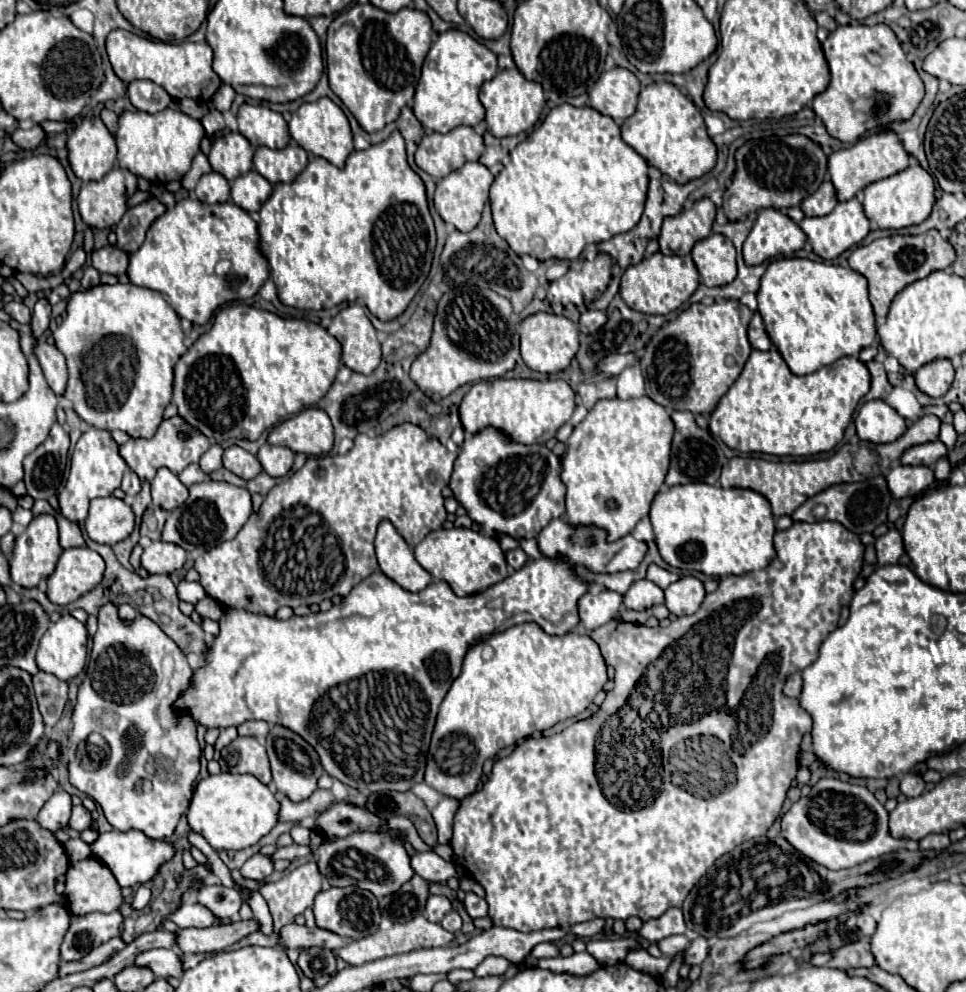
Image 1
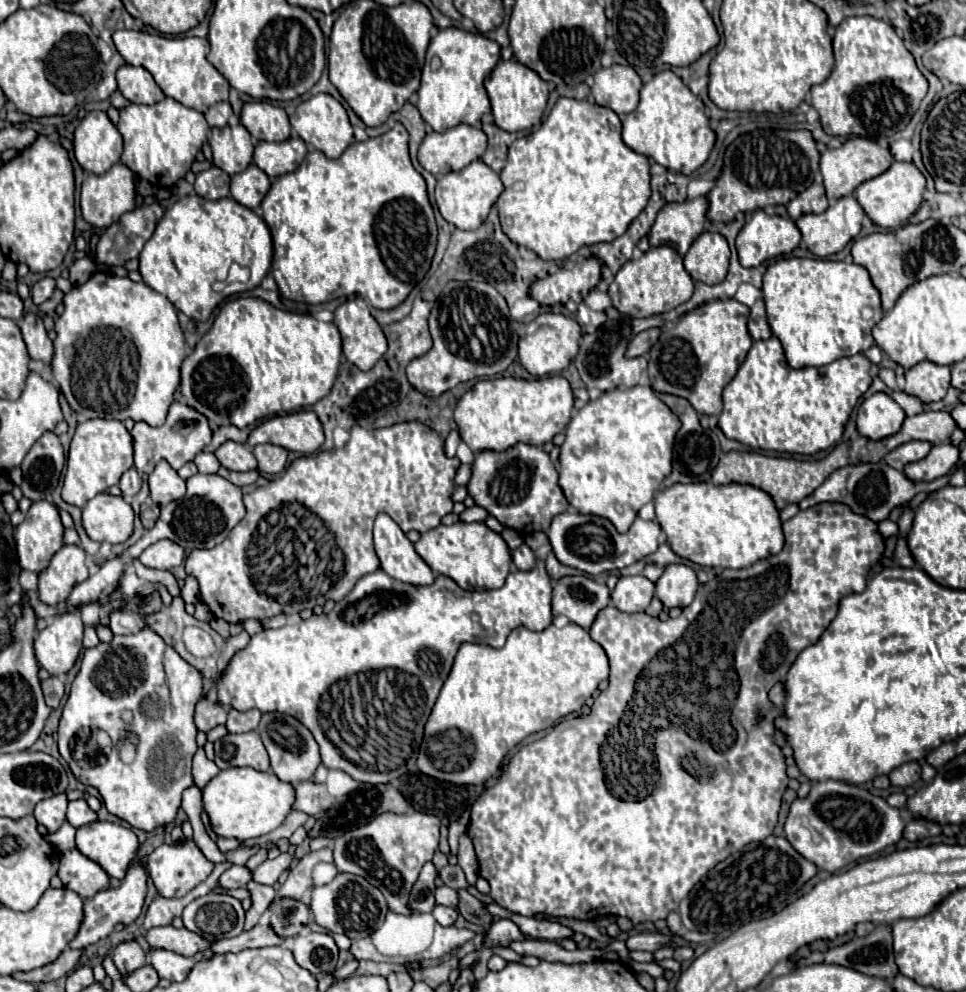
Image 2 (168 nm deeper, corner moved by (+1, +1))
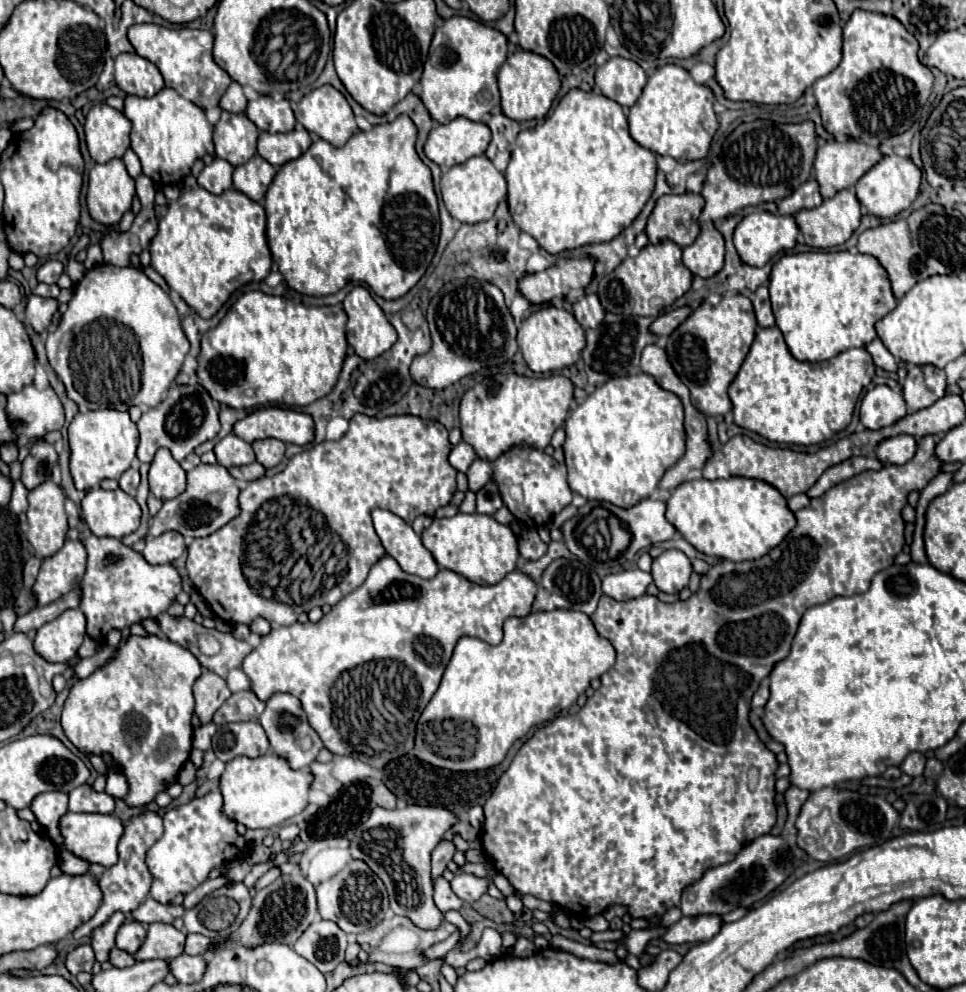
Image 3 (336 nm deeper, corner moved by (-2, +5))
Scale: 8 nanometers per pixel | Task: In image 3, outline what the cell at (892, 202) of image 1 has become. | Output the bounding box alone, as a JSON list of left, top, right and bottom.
[855,154,921,218]

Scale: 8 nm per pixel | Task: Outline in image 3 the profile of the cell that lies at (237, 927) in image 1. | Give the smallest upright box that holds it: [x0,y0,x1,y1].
[133,924,185,962]

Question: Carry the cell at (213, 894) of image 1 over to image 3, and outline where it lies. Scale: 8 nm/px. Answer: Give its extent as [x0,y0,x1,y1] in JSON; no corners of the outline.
[255,866,281,890]

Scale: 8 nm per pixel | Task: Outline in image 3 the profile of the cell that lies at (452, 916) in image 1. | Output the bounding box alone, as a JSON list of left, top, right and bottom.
[435,876,463,912]

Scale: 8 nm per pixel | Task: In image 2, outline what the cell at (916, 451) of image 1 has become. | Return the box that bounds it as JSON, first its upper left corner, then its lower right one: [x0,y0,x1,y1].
[884,440,932,470]

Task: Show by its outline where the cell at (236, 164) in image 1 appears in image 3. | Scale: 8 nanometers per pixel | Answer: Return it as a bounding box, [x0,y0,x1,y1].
[213,110,257,166]

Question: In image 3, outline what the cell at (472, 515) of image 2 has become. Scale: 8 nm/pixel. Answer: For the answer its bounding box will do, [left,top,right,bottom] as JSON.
[477,480,503,514]

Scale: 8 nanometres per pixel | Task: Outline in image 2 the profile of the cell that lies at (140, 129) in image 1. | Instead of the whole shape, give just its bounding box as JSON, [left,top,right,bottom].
[118,98,208,188]

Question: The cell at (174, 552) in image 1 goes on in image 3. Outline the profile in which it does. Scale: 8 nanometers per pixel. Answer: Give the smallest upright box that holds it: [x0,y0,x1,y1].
[143,532,185,564]

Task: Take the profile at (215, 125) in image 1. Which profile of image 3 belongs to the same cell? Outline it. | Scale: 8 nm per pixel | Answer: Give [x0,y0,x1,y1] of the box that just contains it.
[219,82,247,112]

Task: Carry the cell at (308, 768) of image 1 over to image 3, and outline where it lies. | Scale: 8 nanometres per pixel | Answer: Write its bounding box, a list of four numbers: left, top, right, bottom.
[259,694,323,770]

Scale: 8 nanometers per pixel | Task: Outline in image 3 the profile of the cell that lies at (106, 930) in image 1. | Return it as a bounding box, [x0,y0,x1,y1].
[73,812,163,940]

